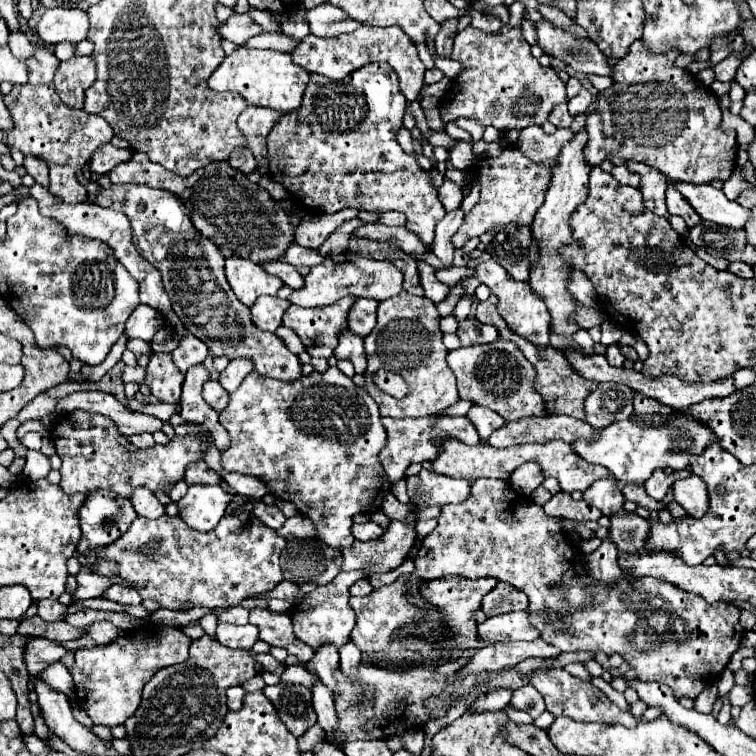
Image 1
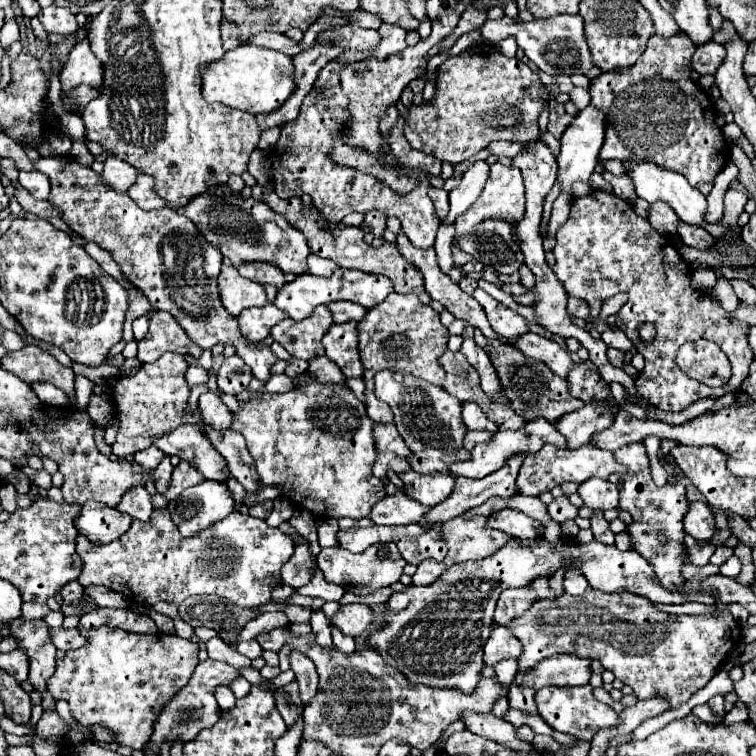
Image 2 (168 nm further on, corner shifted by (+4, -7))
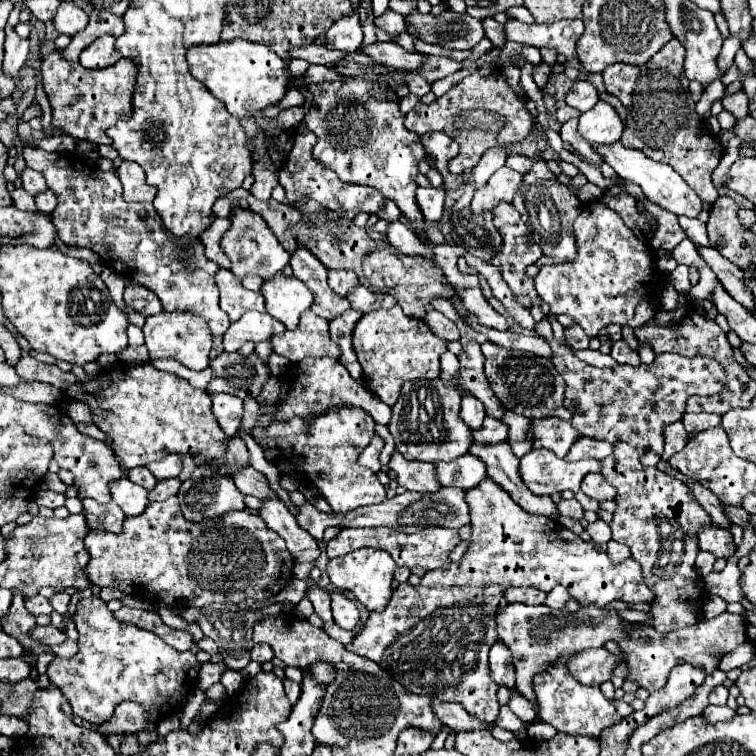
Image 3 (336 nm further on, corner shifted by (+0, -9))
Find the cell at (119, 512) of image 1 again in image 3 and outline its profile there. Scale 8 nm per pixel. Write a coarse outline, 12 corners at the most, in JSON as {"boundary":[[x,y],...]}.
{"boundary":[[83,501],[89,529],[123,531],[125,515],[113,501]]}

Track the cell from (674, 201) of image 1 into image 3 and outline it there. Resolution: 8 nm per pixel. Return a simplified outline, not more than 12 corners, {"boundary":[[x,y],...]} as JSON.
{"boundary":[[701,247],[701,259],[715,271],[725,291],[745,309],[755,305],[743,271],[713,247]]}

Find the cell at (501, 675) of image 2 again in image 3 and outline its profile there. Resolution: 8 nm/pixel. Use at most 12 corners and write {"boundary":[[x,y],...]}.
{"boundary":[[511,693],[509,707],[523,721],[535,719],[535,709],[519,693]]}

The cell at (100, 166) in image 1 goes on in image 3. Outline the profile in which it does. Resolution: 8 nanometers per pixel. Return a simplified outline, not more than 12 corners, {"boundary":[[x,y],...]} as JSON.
{"boundary":[[131,161],[117,169],[125,201],[153,201],[155,189]]}

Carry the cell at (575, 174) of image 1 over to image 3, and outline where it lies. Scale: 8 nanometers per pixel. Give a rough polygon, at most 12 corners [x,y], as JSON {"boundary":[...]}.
{"boundary":[[605,103],[579,117],[589,145],[611,145],[623,131],[621,117]]}

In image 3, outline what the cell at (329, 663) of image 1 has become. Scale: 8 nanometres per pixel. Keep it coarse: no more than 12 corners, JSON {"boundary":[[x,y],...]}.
{"boundary":[[313,585],[307,597],[325,625],[331,625],[331,597]]}

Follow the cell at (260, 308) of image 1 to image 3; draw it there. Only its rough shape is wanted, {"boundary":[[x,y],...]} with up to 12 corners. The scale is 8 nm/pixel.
{"boundary":[[247,311],[223,335],[225,351],[283,333],[269,313]]}

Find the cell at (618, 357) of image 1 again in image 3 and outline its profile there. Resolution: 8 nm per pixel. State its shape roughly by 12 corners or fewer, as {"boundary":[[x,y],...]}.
{"boundary":[[615,341],[611,357],[617,363],[641,365],[637,351],[625,341]]}

